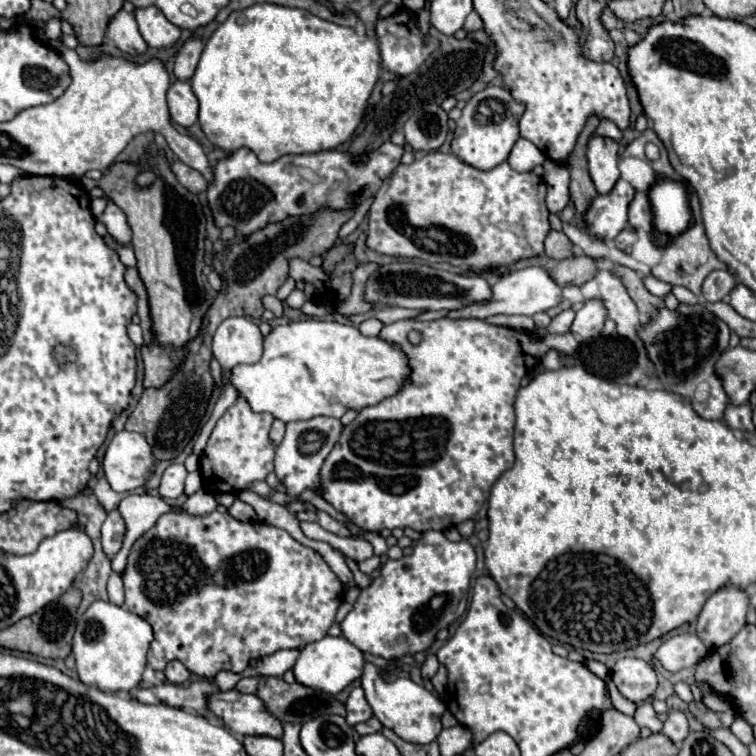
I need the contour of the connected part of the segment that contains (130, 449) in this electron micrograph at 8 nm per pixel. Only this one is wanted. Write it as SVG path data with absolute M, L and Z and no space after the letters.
M126 429L114 435L102 459L102 469L110 487L122 493L144 487L154 473L154 465L156 457L144 435Z

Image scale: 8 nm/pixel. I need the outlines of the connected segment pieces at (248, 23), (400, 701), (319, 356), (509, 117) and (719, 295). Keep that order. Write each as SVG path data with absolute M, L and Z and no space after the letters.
M258 3L230 13L212 33L190 85L200 101L198 121L210 143L224 151L248 147L262 163L272 163L280 155L320 153L352 139L380 73L376 39L358 35L352 27L320 19L304 9Z
M366 663L362 677L360 677L362 689L366 693L366 699L374 711L374 715L378 717L378 721L392 729L400 739L408 741L408 743L416 743L416 745L428 745L432 741L436 741L438 733L442 731L442 721L440 717L446 711L446 705L434 695L430 693L426 687L414 683L412 679L392 679L392 681L384 681L382 675L376 671L374 663Z
M306 319L298 323L278 325L268 337L264 337L264 355L254 365L236 365L232 369L232 383L248 405L256 413L272 413L276 419L290 421L308 421L318 415L340 419L346 411L360 411L364 407L376 405L386 397L396 395L400 387L408 381L412 373L408 355L400 351L394 343L388 343L380 337L366 337L358 327L350 323L336 321L318 321Z
M488 85L484 91L478 91L470 97L466 107L462 109L462 117L456 121L454 139L452 139L452 153L464 163L488 171L500 163L504 163L518 141L518 117L514 113L522 113L524 107L512 99L508 89Z
M724 269L724 271L712 271L706 277L704 285L702 285L702 293L704 293L706 301L714 303L714 301L722 301L728 293L732 293L732 289L736 285L738 285L736 277L728 269Z

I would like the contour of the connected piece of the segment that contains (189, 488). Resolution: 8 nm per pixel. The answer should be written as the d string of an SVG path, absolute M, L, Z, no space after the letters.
M194 471L194 473L188 473L188 477L186 477L186 489L184 489L184 493L186 495L192 495L192 493L196 493L196 491L200 491L202 489L202 475L198 473L198 471Z

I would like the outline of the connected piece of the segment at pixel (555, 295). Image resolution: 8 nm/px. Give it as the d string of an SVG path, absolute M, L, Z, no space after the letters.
M526 267L506 275L500 275L492 285L492 299L488 303L472 303L472 307L460 307L448 311L448 319L486 319L490 315L536 315L538 311L548 311L562 299L562 287L558 287L550 273L540 267Z

